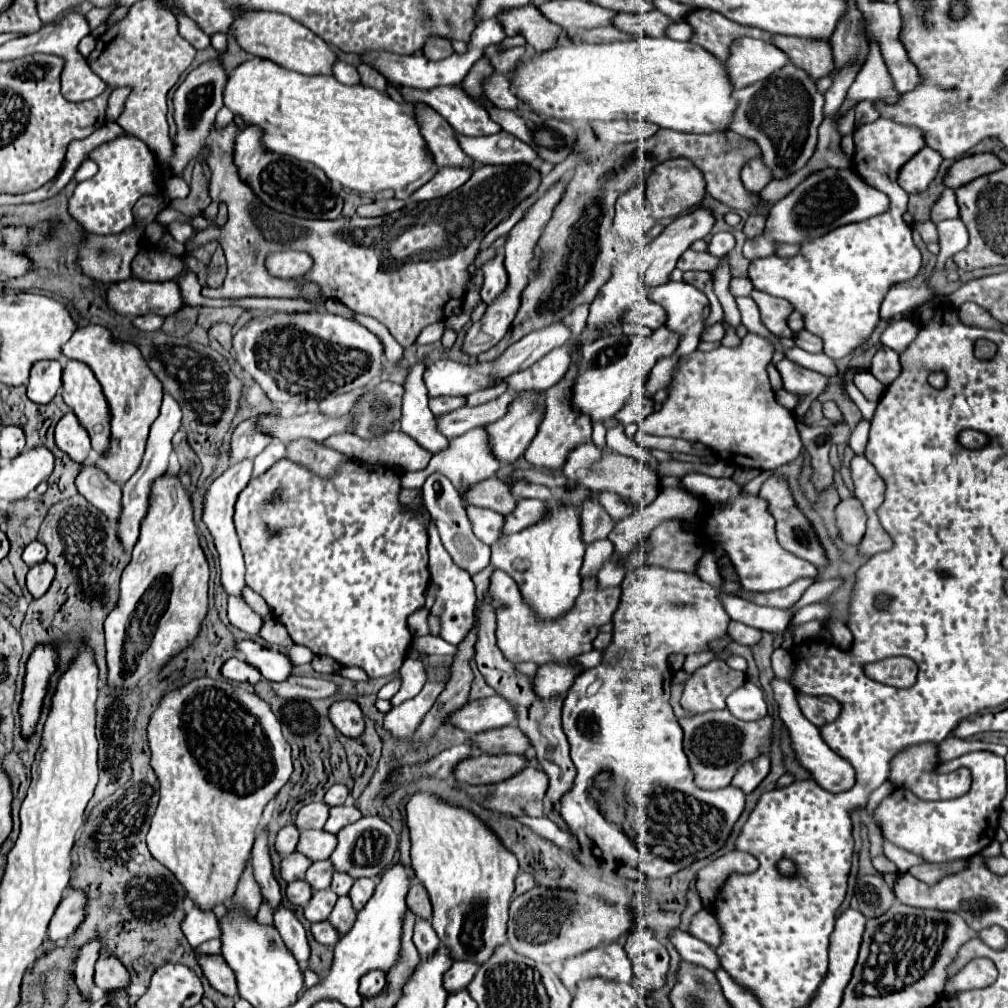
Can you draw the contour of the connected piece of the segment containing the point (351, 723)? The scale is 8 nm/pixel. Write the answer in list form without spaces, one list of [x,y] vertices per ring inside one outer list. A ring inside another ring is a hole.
[[[338,701],[330,707],[330,721],[346,737],[360,737],[364,733],[364,717],[354,701]]]

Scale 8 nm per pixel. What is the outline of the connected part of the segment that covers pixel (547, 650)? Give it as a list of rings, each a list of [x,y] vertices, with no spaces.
[[[494,569],[490,577],[490,597],[496,613],[496,641],[506,659],[534,659],[534,663],[560,663],[574,665],[576,657],[592,649],[592,641],[598,635],[598,627],[608,623],[620,603],[620,587],[598,589],[596,579],[582,581],[582,595],[578,597],[572,613],[558,621],[538,621],[532,617],[532,611],[524,605],[516,581]]]

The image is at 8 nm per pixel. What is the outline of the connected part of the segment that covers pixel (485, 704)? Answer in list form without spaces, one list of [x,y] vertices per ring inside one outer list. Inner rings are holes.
[[[494,695],[466,703],[462,709],[452,713],[448,721],[466,733],[482,733],[516,723],[516,713],[512,703],[504,701],[500,695]]]

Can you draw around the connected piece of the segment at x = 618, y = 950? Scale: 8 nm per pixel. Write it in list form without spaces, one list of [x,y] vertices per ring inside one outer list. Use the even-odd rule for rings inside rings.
[[[620,943],[600,945],[596,949],[590,949],[578,957],[564,961],[560,979],[570,991],[576,989],[578,981],[590,977],[604,977],[608,981],[630,983],[632,967],[624,947]]]

